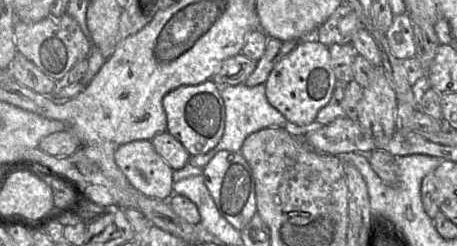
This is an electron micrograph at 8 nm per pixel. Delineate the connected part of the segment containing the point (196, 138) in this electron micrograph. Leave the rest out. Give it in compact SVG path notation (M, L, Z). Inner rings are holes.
M212 80L178 87L163 97L162 105L167 117L167 132L184 146L190 156L206 154L220 141L225 127L225 107Z

